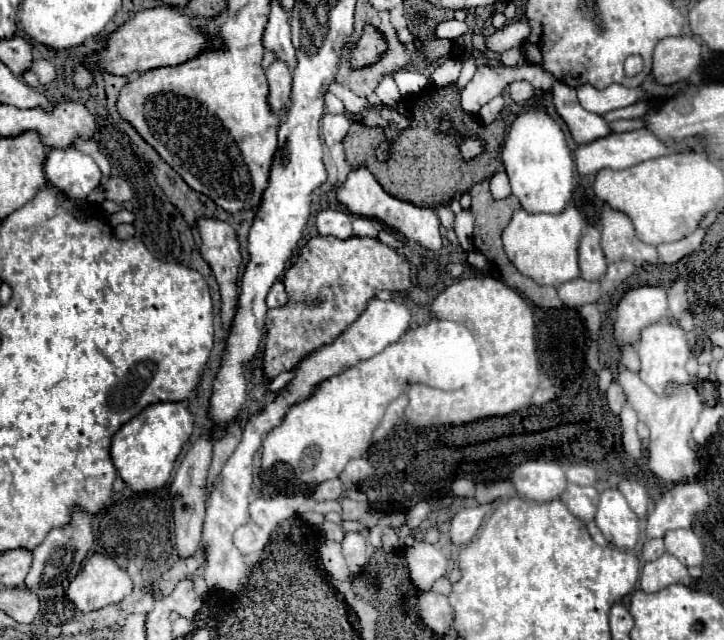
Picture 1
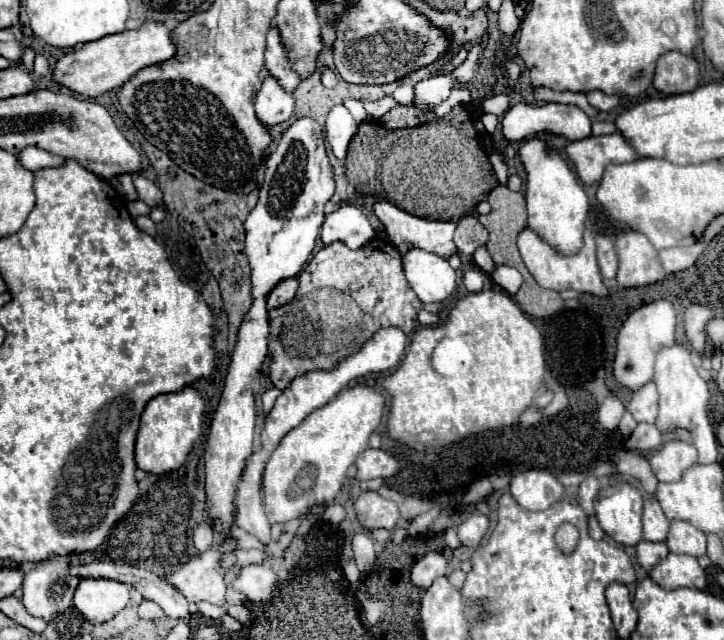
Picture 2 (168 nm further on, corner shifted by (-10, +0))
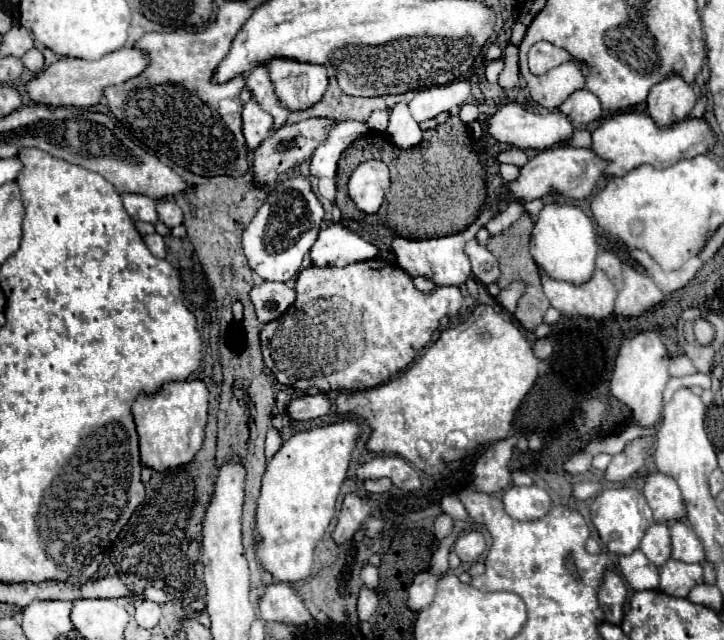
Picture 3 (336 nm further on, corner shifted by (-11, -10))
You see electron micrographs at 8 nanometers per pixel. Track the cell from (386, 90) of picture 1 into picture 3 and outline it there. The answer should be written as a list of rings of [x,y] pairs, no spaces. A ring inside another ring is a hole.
[[[406,103],[394,105],[392,117],[390,117],[390,125],[388,125],[386,133],[392,139],[392,143],[396,147],[400,147],[400,149],[418,147],[422,143],[422,139],[424,139],[424,131],[412,119]]]

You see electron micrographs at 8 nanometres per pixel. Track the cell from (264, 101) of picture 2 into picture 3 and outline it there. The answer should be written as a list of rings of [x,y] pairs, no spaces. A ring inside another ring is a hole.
[[[250,99],[242,109],[242,133],[246,139],[246,147],[252,151],[260,145],[260,141],[272,131],[272,117],[260,109],[260,105]]]

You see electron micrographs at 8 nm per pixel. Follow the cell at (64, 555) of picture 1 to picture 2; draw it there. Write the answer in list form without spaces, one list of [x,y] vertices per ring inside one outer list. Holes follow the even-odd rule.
[[[73,553],[49,555],[47,559],[35,563],[35,567],[27,573],[27,577],[23,581],[23,605],[31,615],[49,621],[53,615],[61,613],[63,609],[67,609],[73,603],[73,593],[81,581],[81,577],[75,577],[69,573],[71,557],[73,557]]]

